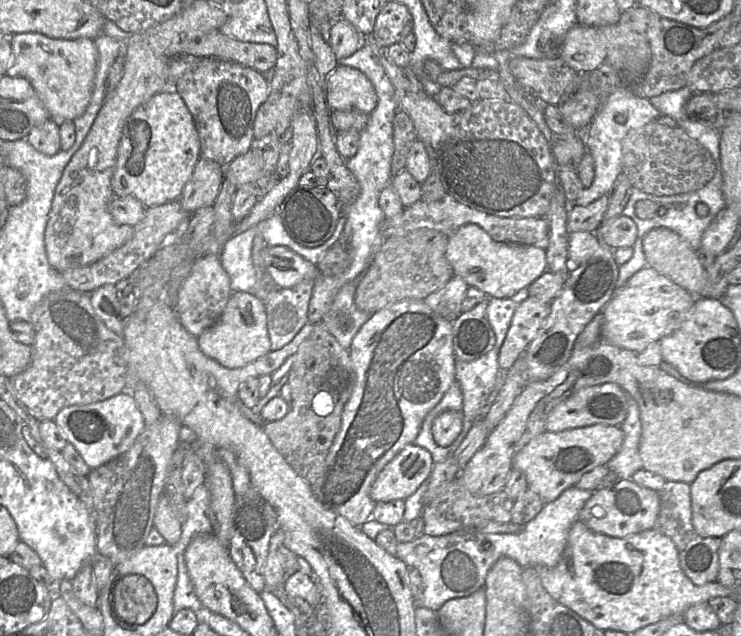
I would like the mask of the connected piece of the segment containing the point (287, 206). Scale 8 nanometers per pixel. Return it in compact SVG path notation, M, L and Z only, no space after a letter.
M298 185L283 200L276 213L287 233L299 244L316 247L333 234L342 210L335 191L329 186L303 187Z

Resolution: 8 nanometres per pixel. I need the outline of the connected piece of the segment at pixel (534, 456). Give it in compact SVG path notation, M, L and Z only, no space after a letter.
M594 424L561 432L544 431L514 455L512 467L525 474L528 488L538 494L545 505L573 487L585 473L606 465L618 453L623 440L620 426Z

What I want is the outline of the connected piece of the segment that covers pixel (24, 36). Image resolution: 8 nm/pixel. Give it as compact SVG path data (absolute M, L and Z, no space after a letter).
M19 33L12 37L12 59L6 75L27 79L50 119L61 123L74 121L85 112L91 98L96 65L97 49L91 39L56 39L41 33Z

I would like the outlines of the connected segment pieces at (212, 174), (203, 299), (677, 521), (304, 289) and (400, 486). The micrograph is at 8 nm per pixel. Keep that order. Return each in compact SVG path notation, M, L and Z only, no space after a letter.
M200 156L190 179L185 184L179 201L190 214L214 205L224 179L224 167Z
M205 253L194 260L191 272L179 290L173 310L183 328L190 335L198 337L217 322L231 295L230 279L218 255Z
M667 481L658 491L660 511L654 529L668 536L676 546L679 562L684 574L695 585L717 581L719 572L718 549L720 537L702 537L696 533L692 524L690 484Z
M304 280L291 288L278 288L266 300L267 330L271 351L292 341L308 322L308 308L315 280Z
M415 443L408 444L378 474L370 497L376 503L405 500L430 477L433 467L428 450Z

